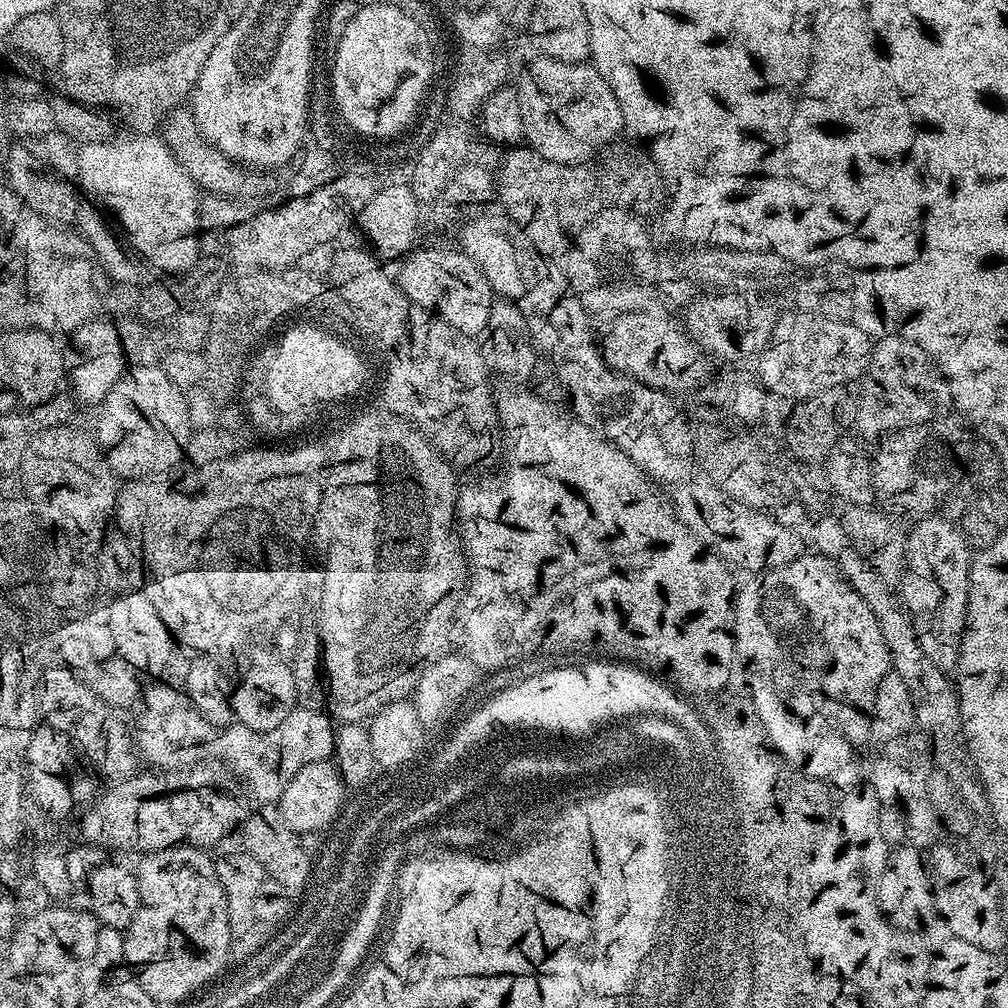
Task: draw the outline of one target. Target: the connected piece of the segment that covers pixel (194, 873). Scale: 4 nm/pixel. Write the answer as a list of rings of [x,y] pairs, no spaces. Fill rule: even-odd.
[[[177,846],[175,848],[163,848],[157,852],[149,852],[143,857],[144,860],[140,864],[140,868],[135,869],[136,881],[138,882],[138,894],[140,895],[140,905],[138,906],[138,914],[134,914],[134,922],[130,922],[130,926],[123,933],[124,937],[124,959],[138,973],[138,979],[141,986],[146,990],[146,994],[150,994],[150,998],[155,1000],[157,1005],[176,1004],[179,1000],[187,1001],[195,988],[203,989],[209,982],[215,981],[229,967],[228,951],[232,948],[234,937],[232,927],[228,921],[228,911],[226,910],[226,894],[222,894],[222,882],[218,882],[218,874],[216,873],[215,859],[210,855],[207,856],[205,849],[200,846]]]

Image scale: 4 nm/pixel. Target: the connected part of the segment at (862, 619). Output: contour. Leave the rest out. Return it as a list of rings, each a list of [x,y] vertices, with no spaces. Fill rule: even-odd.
[[[805,554],[790,562],[790,566],[782,566],[769,572],[757,572],[745,580],[748,581],[741,588],[739,585],[734,596],[734,623],[731,633],[736,641],[736,660],[744,663],[744,676],[748,679],[747,691],[750,693],[752,705],[758,714],[760,725],[772,734],[772,747],[786,762],[798,764],[805,772],[810,772],[817,778],[830,776],[834,770],[849,767],[856,747],[864,739],[869,739],[868,721],[872,715],[874,698],[878,694],[878,682],[882,682],[884,675],[890,671],[886,642],[882,642],[882,630],[878,630],[878,621],[875,620],[874,614],[870,614],[870,606],[862,602],[860,595],[846,583],[840,571],[826,557],[815,554]]]

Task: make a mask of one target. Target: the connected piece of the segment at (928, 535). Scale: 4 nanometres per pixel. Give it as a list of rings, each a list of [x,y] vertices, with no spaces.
[[[933,514],[915,521],[916,524],[906,536],[904,550],[904,571],[899,581],[898,596],[904,610],[912,620],[914,634],[918,634],[918,642],[922,642],[922,650],[926,650],[926,658],[934,662],[942,671],[951,673],[956,667],[962,646],[962,634],[966,626],[966,606],[970,594],[970,566],[974,555],[968,546],[968,539],[953,521],[947,520],[943,514]]]

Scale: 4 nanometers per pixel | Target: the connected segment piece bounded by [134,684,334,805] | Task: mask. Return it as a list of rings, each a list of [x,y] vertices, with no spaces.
[[[152,684],[143,689],[142,707],[139,709],[140,717],[134,724],[134,747],[139,759],[145,765],[156,770],[171,770],[186,768],[189,764],[199,764],[211,758],[229,769],[237,781],[246,789],[247,795],[261,805],[276,804],[282,798],[282,790],[286,790],[286,782],[302,770],[302,766],[310,766],[310,762],[322,762],[329,759],[334,752],[334,720],[327,711],[317,710],[312,706],[297,706],[290,714],[286,714],[284,721],[274,730],[259,732],[250,730],[250,726],[234,722],[229,728],[217,730],[194,710],[190,698],[179,687],[171,688],[168,684]]]

